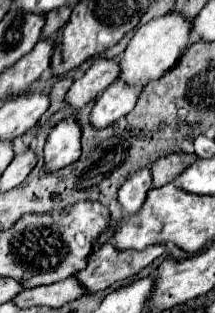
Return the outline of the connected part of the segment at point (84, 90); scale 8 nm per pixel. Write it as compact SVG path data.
M98 59L94 65L84 73L84 77L76 79L68 93L66 93L66 105L72 109L80 109L88 105L92 99L96 99L110 83L116 81L118 75L118 63L114 59Z

